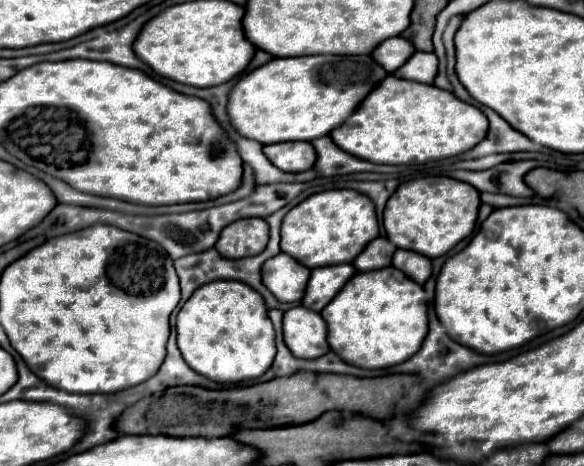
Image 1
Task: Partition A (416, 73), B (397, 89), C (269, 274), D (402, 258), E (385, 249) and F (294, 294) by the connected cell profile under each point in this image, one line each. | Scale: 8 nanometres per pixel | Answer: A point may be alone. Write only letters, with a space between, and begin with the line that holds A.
A
B
C F
D
E

